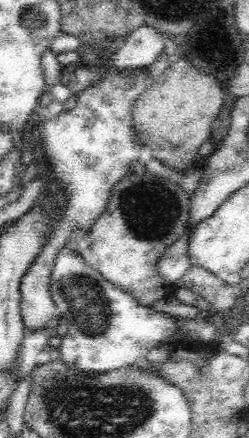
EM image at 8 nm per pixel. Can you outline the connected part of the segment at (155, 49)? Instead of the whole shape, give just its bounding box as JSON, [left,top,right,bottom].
[107,25,167,70]

